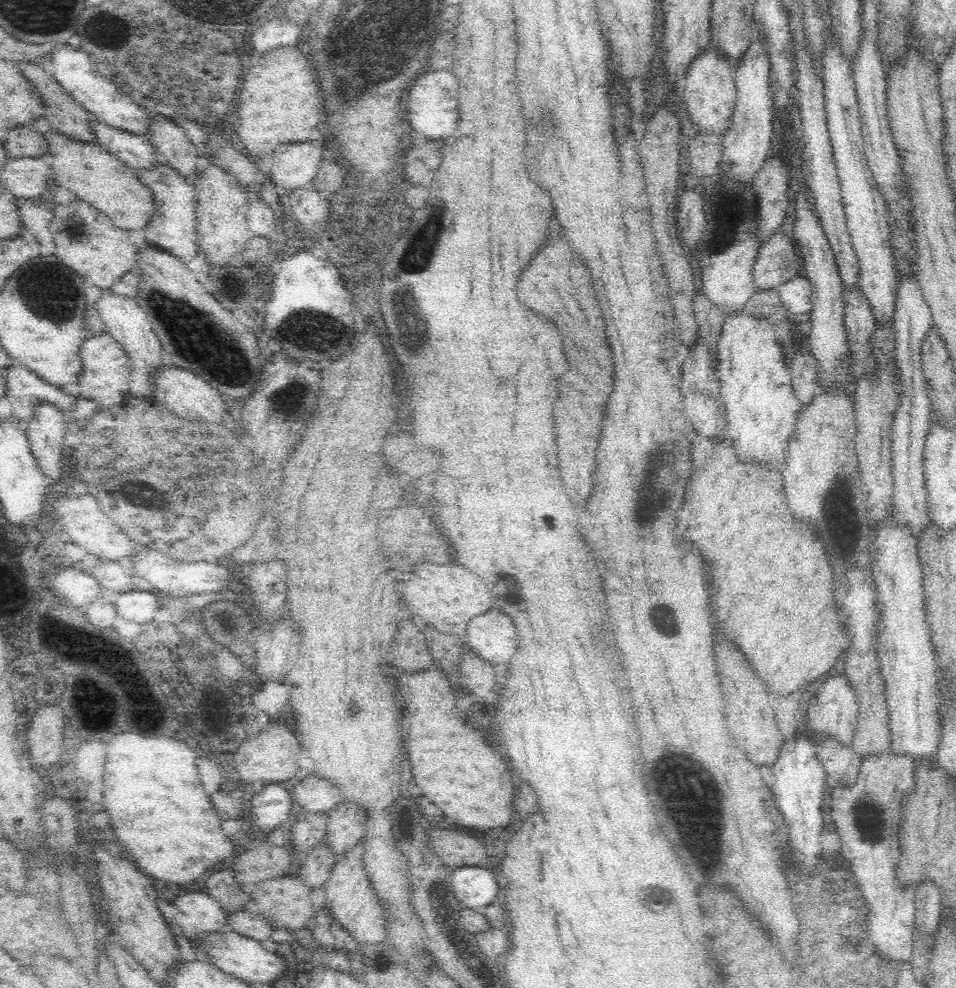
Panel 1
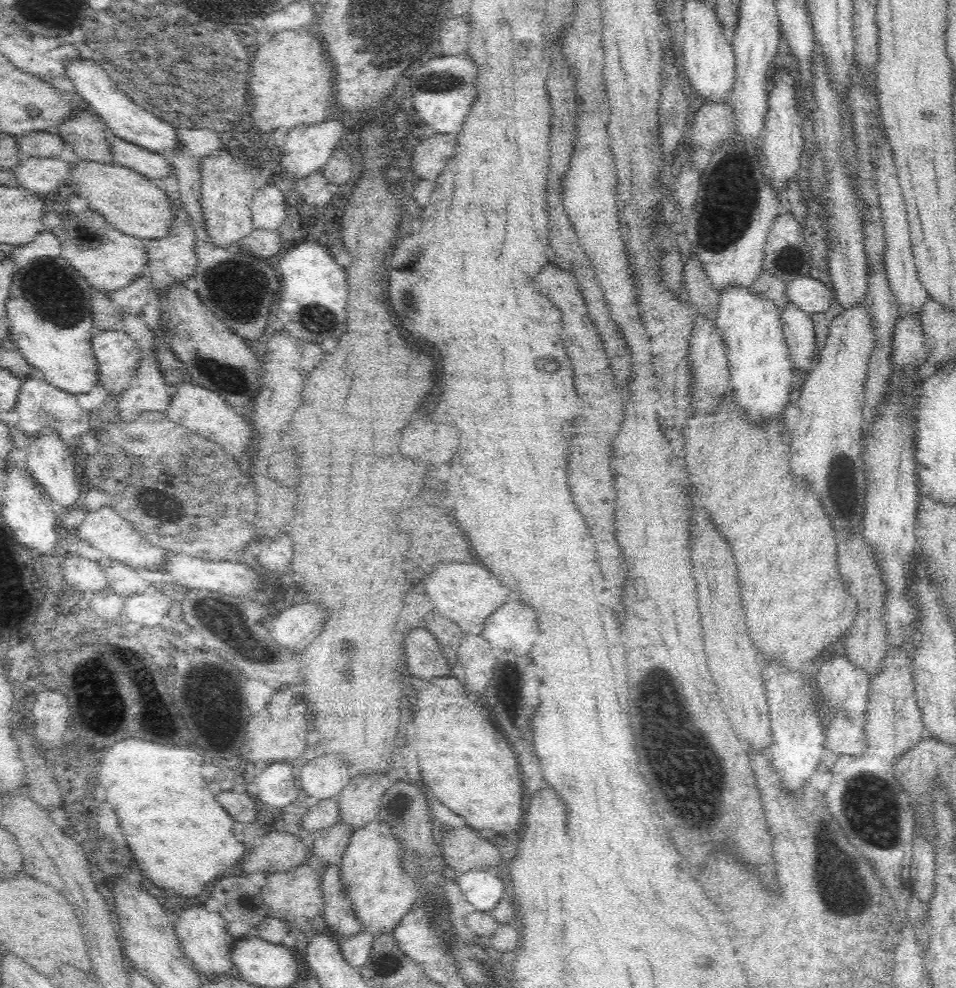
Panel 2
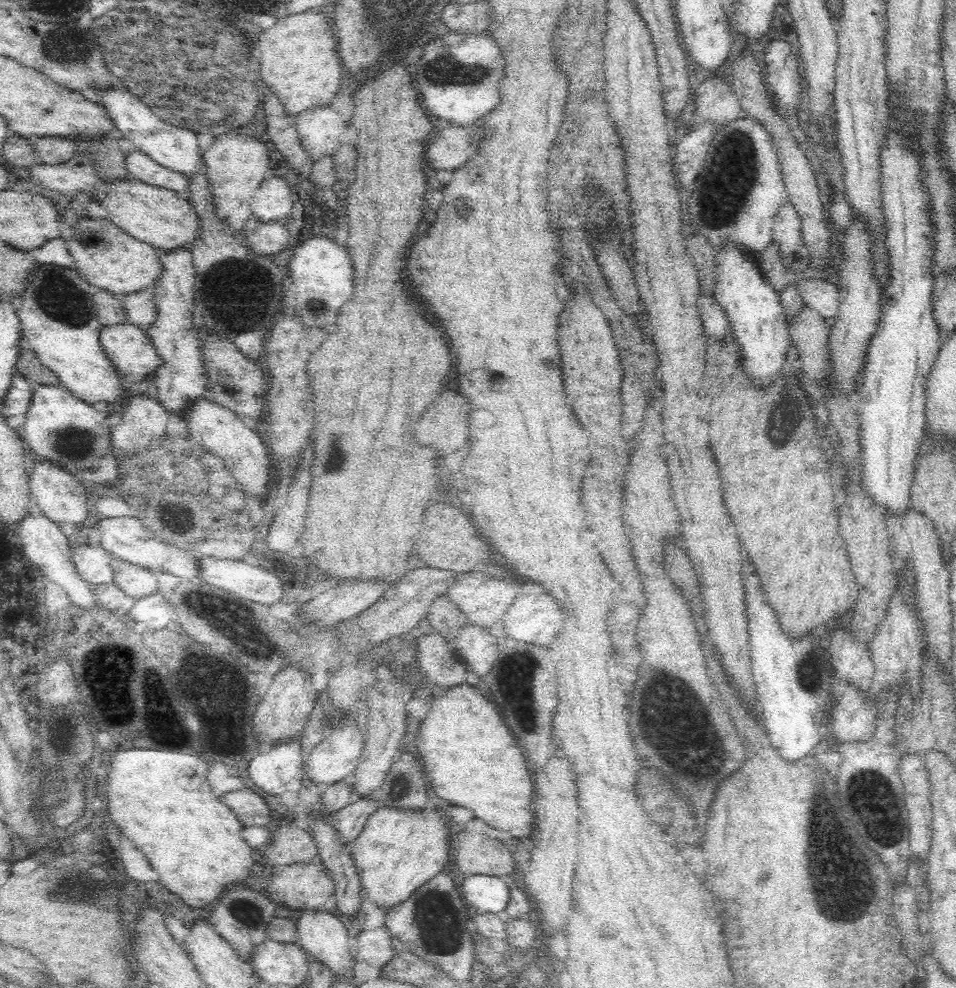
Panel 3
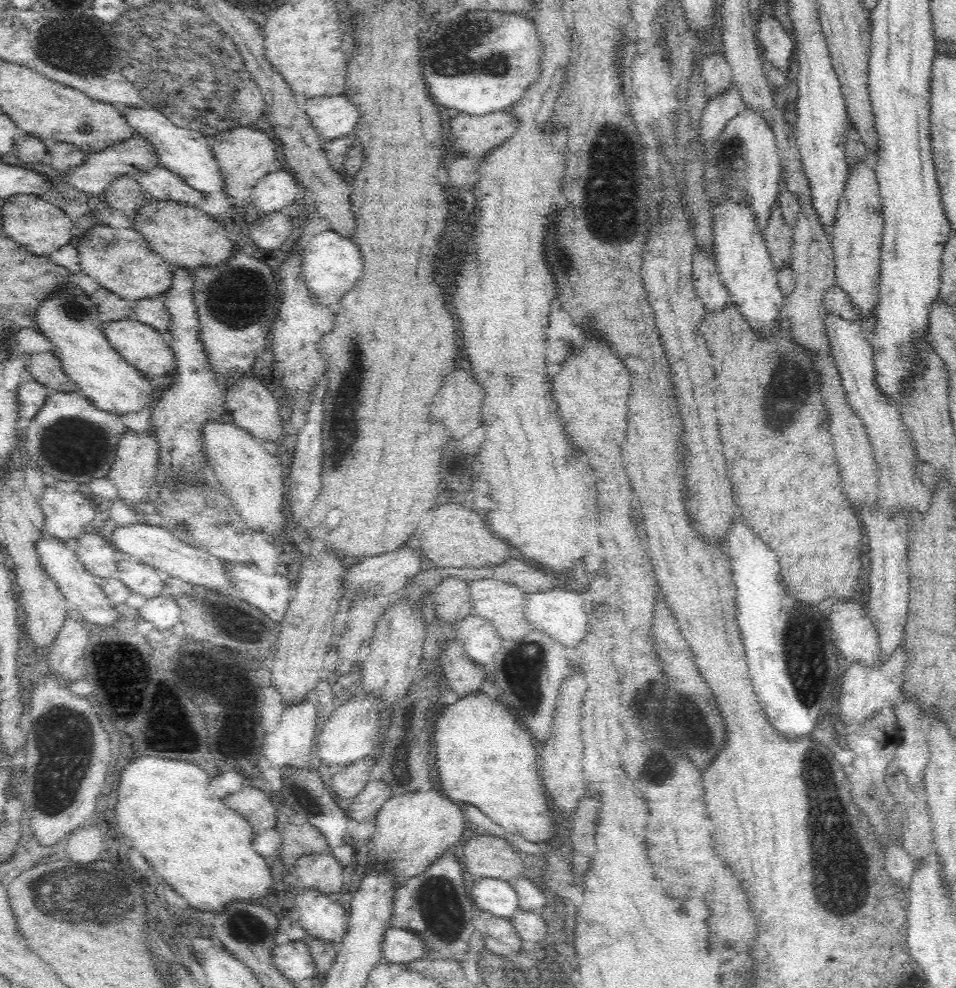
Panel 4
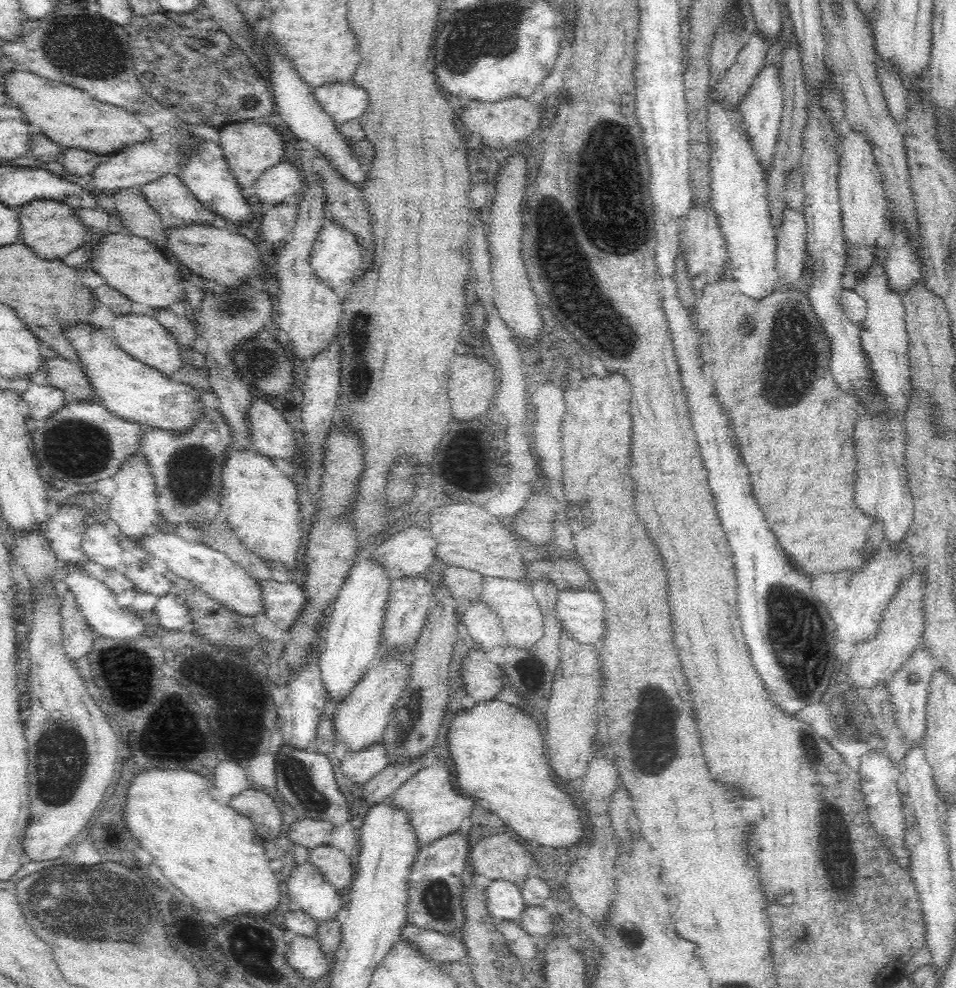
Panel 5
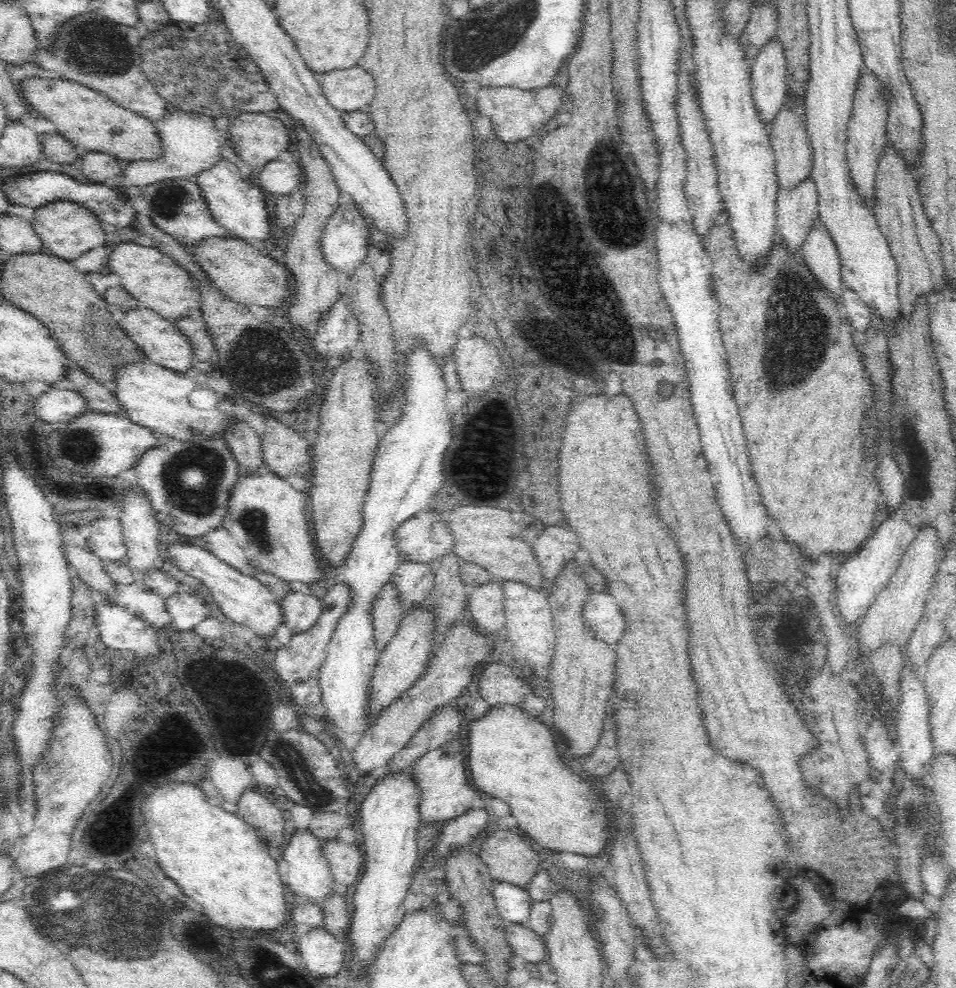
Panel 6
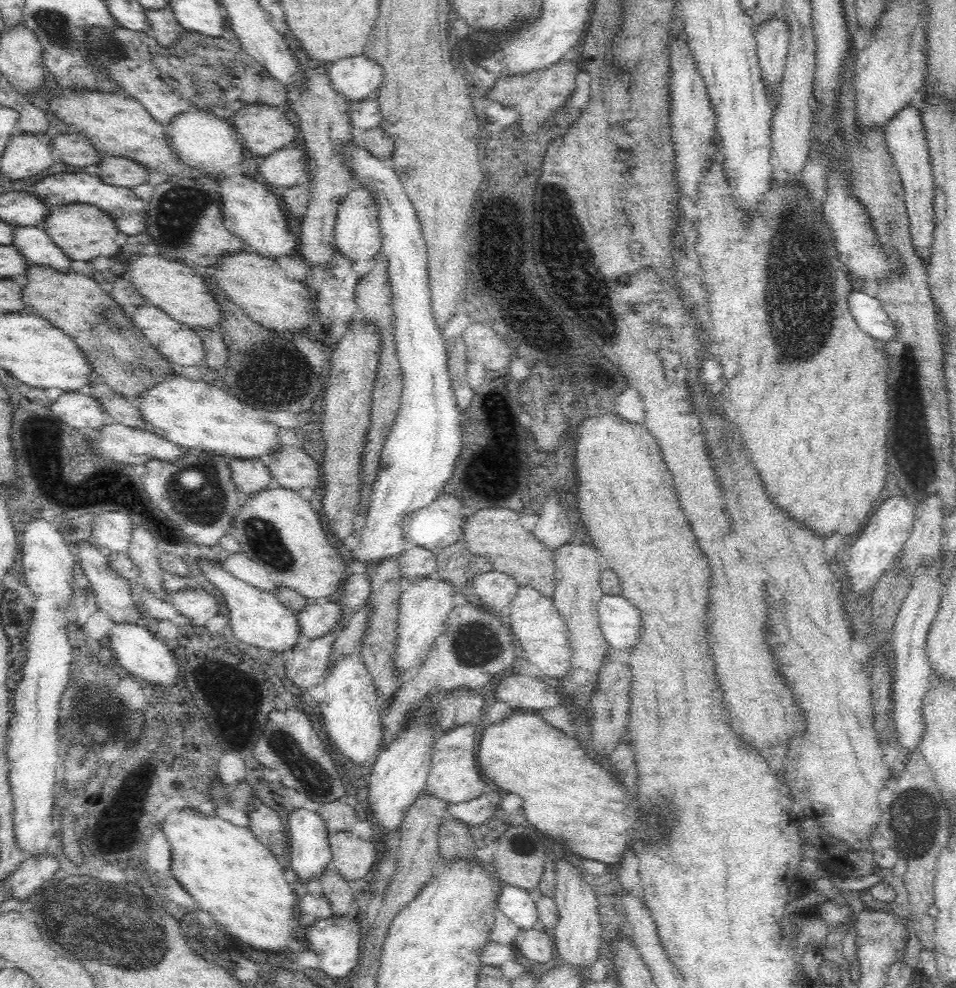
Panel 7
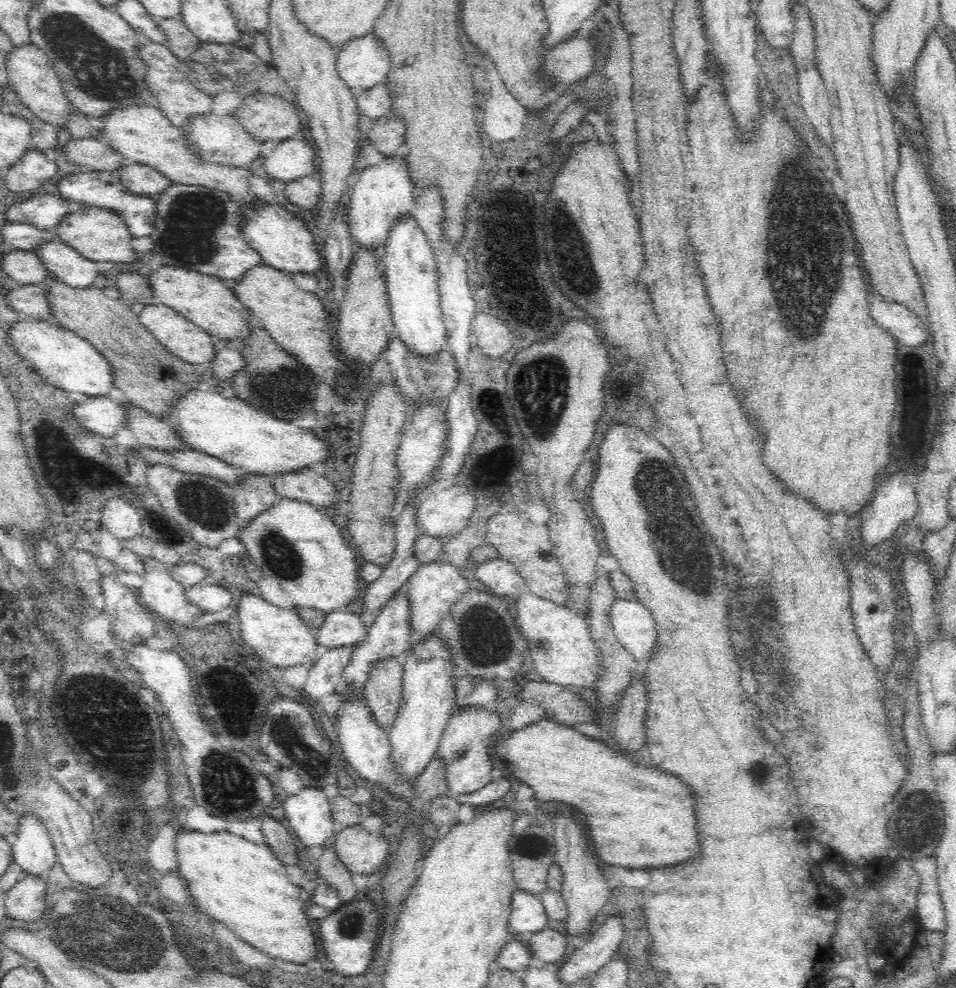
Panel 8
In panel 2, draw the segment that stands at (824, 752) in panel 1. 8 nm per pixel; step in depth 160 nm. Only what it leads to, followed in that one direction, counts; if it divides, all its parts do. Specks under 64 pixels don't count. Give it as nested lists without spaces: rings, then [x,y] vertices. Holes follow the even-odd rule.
[[[836,711],[831,716],[829,727],[826,729],[824,748],[838,758],[859,756],[866,750],[866,735],[863,725],[850,725],[842,711]]]

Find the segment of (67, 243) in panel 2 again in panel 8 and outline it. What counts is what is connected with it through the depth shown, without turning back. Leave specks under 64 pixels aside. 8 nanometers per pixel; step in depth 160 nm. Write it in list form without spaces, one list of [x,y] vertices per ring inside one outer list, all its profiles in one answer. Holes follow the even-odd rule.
[[[164,264],[152,270],[146,278],[149,281],[155,303],[171,308],[188,322],[207,332],[212,339],[218,337],[222,340],[242,341],[244,336],[248,336],[250,320],[246,307],[236,299],[233,290],[222,286],[216,277]]]

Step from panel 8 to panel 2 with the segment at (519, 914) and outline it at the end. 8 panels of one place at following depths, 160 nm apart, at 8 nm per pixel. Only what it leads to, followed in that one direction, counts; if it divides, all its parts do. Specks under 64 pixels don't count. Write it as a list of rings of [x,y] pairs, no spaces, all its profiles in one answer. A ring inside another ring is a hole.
[[[487,869],[461,873],[457,883],[466,902],[469,902],[477,912],[491,913],[498,901],[506,896],[504,882]]]

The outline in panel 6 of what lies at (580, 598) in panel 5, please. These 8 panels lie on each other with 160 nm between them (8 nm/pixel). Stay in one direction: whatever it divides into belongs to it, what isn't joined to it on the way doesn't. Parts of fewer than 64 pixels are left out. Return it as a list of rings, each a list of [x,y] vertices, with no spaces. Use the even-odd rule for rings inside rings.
[[[589,592],[582,610],[584,625],[597,640],[606,644],[616,644],[620,640],[624,630],[624,618],[610,594]]]

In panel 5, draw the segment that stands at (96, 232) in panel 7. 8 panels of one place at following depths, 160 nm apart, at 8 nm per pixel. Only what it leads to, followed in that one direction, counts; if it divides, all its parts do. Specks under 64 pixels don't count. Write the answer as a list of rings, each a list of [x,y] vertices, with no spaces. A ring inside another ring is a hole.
[[[36,200],[18,207],[19,242],[26,245],[36,256],[44,260],[60,260],[68,252],[82,245],[85,241],[87,228],[82,226],[72,208],[60,201]]]

